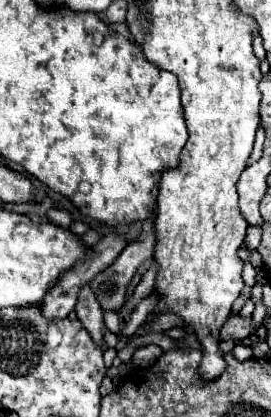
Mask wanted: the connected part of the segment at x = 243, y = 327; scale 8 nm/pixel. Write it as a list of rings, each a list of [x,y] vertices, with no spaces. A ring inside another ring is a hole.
[[[234,315],[230,317],[224,327],[220,329],[220,339],[226,341],[226,339],[244,339],[248,337],[250,333],[254,331],[254,323],[252,319],[242,319],[240,315]]]

